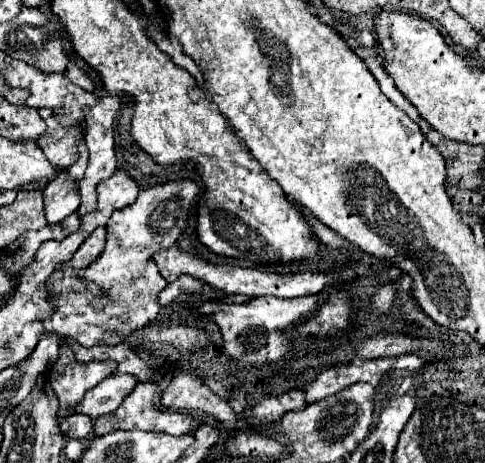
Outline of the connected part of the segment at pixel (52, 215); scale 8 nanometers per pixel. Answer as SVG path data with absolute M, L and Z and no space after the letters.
M82 141L80 159L70 167L68 173L64 173L62 177L56 177L44 189L44 209L46 209L48 223L58 223L78 209L80 195L76 191L74 179L76 175L84 175L86 163L88 163L88 149L86 149L86 143Z

